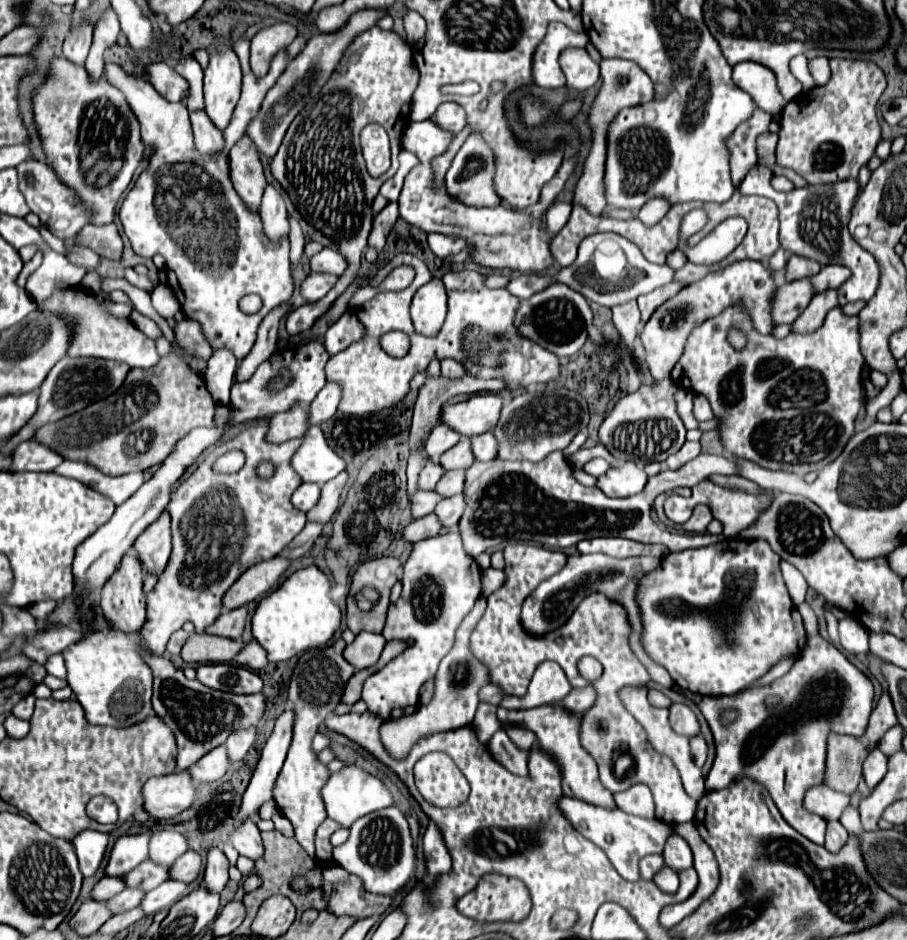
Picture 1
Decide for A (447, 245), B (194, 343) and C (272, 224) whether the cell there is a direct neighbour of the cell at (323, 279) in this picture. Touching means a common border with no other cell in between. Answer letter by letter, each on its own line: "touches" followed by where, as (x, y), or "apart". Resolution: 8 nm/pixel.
A: apart
B: apart
C: apart

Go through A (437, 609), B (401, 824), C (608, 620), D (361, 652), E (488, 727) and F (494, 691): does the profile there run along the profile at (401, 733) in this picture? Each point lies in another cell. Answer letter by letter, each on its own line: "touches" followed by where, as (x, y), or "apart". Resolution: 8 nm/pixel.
A: touches (455, 636)
B: apart
C: touches (470, 647)
D: apart
E: touches (475, 713)
F: touches (481, 689)

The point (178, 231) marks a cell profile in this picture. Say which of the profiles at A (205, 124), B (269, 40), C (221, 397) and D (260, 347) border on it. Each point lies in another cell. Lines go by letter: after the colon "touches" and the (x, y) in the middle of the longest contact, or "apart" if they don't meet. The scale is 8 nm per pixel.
A: touches (194, 139)
B: touches (269, 62)
C: touches (228, 349)
D: touches (259, 326)

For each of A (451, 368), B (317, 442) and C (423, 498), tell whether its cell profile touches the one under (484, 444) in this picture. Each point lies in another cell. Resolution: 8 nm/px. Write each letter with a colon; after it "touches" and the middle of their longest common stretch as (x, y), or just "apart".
A: apart
B: apart
C: apart

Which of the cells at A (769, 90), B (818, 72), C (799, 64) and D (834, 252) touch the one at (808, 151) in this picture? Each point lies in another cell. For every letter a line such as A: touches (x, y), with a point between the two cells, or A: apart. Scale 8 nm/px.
A: touches (782, 110)
B: touches (830, 75)
C: touches (810, 89)
D: touches (833, 182)

